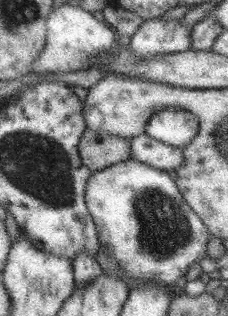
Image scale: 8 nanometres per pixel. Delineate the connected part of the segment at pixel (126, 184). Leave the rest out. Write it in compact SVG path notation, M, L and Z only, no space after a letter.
M130 159L93 173L91 179L87 180L85 192L89 213L97 225L99 246L109 249L121 274L131 285L145 282L169 286L171 282L186 277L191 264L208 256L207 245L211 234L199 215L189 207L167 171Z

